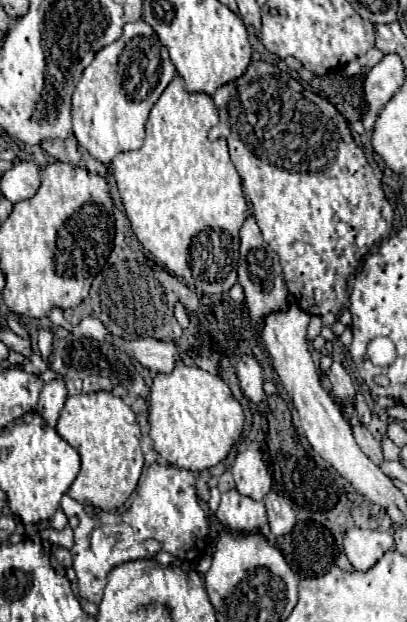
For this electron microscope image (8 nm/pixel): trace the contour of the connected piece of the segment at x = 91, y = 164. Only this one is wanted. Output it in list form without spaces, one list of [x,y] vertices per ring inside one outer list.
[[[82,151],[82,157],[84,157],[84,161],[86,161],[86,169],[90,171],[90,173],[96,173],[96,175],[100,175],[100,177],[106,177],[106,167],[100,163],[100,161],[96,161],[94,157],[90,157],[86,151]]]

